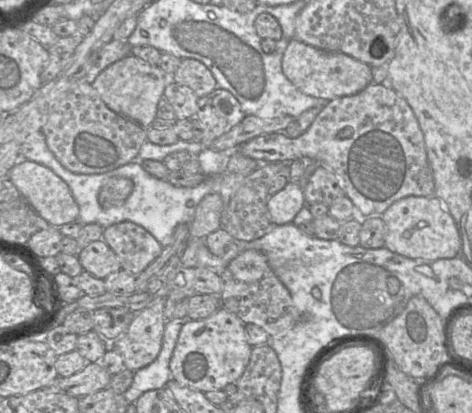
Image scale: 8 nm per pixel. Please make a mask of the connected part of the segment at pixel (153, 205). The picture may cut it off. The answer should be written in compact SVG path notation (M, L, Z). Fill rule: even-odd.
M41 131L30 134L20 149L20 159L34 161L51 169L69 187L79 207L77 222L81 225L99 224L104 229L120 222L128 221L145 228L166 247L178 225L190 223L200 201L211 193L218 193L218 182L229 162L230 151L217 151L205 147L195 158L200 163L200 173L207 178L195 187L178 187L164 179L146 172L139 160L134 160L117 169L100 174L79 174L66 169L54 156Z

